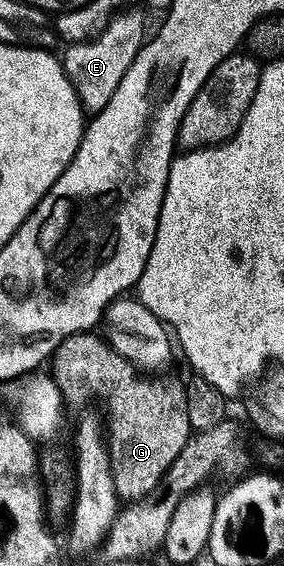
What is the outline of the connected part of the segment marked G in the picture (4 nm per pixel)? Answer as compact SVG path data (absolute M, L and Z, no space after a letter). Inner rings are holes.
M95 332L69 336L50 359L50 377L63 394L64 403L83 406L90 398L103 398L107 405L105 415L105 437L108 454L111 457L112 476L118 497L123 500L144 498L165 476L169 464L177 460L181 448L191 439L193 429L186 415L186 392L184 383L167 376L151 376L142 373L132 362L125 361L108 344L106 337Z

